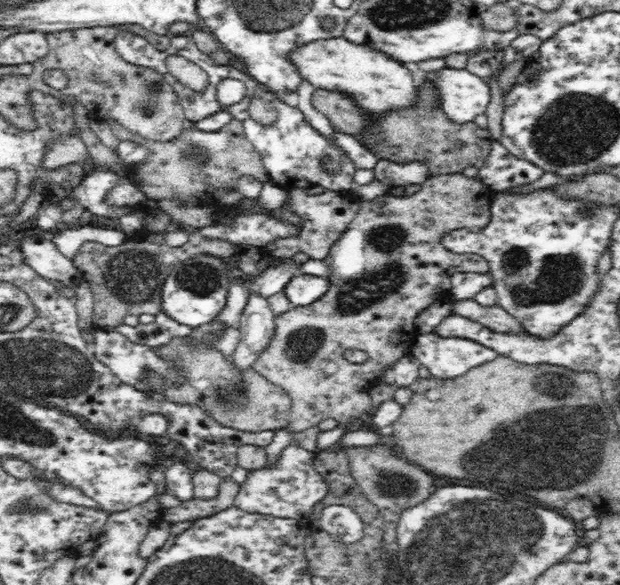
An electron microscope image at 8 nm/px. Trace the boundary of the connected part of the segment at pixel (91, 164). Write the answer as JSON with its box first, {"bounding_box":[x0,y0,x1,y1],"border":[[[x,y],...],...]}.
{"bounding_box":[42,140,98,172],"border":[[[78,140],[55,141],[50,146],[50,151],[45,155],[42,166],[45,168],[57,168],[63,164],[79,164],[87,172],[93,172],[98,169],[95,162],[91,159],[84,144]]]}

